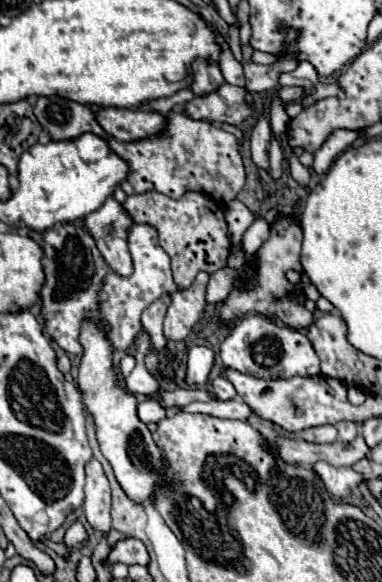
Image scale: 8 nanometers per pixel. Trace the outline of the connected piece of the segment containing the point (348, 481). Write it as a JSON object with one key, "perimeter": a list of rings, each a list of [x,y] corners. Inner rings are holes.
{"perimeter":[[[316,462],[314,470],[320,474],[320,478],[324,480],[328,492],[332,492],[338,498],[346,498],[356,486],[360,486],[364,482],[364,476],[358,474],[352,468],[336,468],[328,462]]]}

